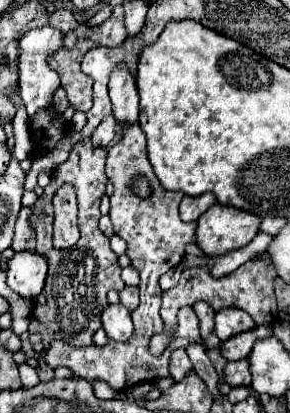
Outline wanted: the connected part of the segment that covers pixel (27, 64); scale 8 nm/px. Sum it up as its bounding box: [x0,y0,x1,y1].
[19,27,63,117]

